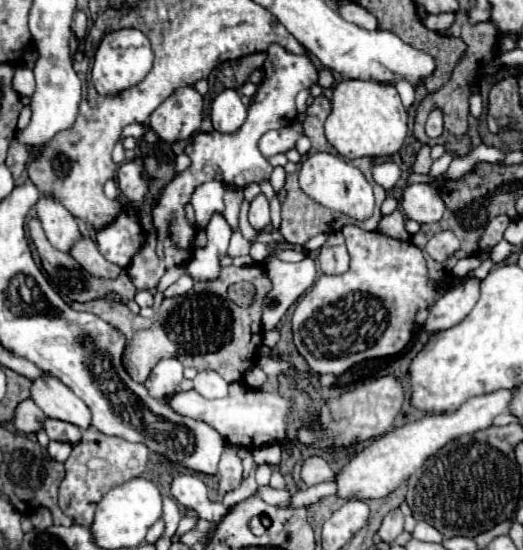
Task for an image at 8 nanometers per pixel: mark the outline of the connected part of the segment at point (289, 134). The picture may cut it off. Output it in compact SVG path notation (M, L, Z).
M299 121L283 127L283 129L273 129L273 131L267 131L257 147L259 151L265 155L265 157L271 157L271 155L277 155L277 153L283 153L291 147L295 147L295 141L303 135L303 127Z

